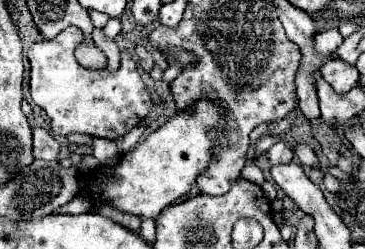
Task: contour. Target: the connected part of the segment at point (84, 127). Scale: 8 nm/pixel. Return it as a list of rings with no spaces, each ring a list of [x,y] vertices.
[[[68,27],[54,39],[34,43],[28,49],[32,99],[46,111],[52,121],[52,133],[58,137],[68,137],[70,133],[86,133],[92,137],[118,139],[148,115],[152,95],[146,89],[138,71],[138,63],[132,55],[122,53],[120,69],[112,75],[106,69],[90,71],[74,59],[74,47],[80,41],[82,31]]]

